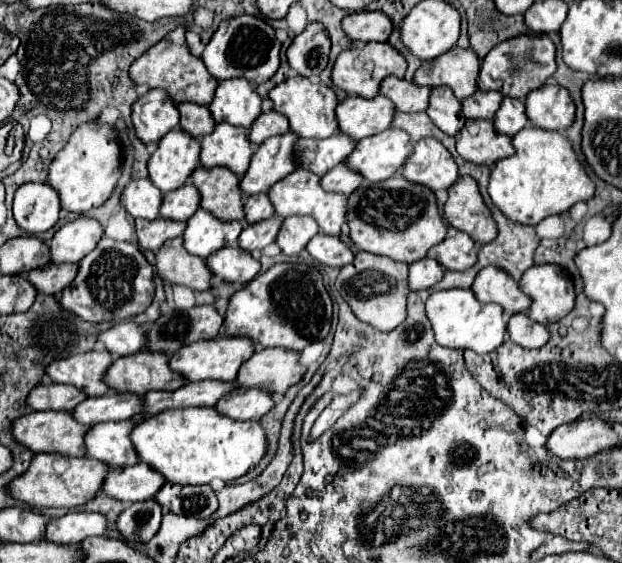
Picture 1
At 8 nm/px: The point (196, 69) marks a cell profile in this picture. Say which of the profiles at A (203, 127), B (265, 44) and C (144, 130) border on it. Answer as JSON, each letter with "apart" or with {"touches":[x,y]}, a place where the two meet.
{"A":{"touches":[193,102]},"B":{"touches":[208,71]},"C":{"touches":[166,92]}}

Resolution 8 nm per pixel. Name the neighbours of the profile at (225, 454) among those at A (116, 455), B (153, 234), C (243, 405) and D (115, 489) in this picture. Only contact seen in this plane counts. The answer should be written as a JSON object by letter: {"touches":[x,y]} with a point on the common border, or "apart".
{"A":{"touches":[132,442]},"B":"apart","C":{"touches":[234,418]},"D":{"touches":[154,469]}}

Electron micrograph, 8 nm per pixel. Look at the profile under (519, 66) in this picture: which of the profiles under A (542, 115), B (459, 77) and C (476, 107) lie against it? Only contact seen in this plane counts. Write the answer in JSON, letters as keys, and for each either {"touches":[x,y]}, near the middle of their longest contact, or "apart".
{"A":{"touches":[532,90]},"B":{"touches":[478,73]},"C":{"touches":[492,90]}}

